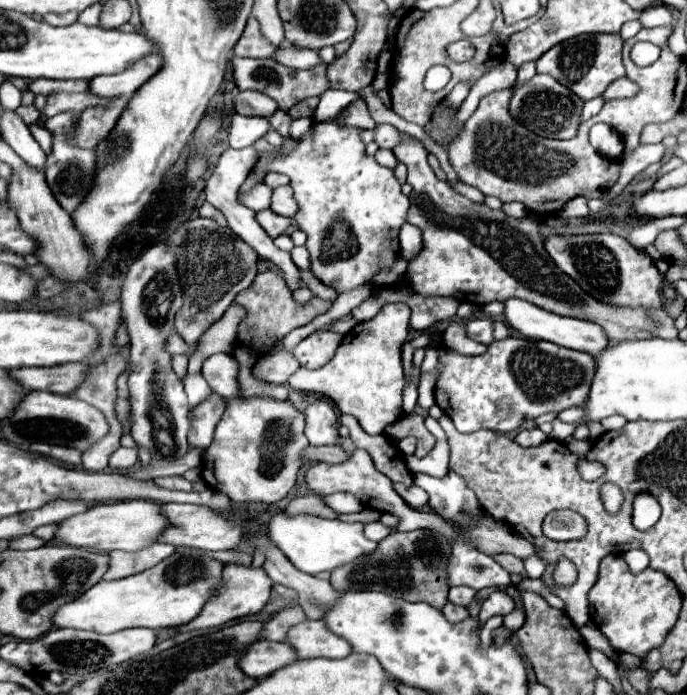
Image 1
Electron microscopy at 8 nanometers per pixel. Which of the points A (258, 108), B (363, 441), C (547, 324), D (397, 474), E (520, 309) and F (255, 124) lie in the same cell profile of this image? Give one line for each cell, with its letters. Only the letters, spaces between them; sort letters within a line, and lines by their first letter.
A
B D
C E
F

